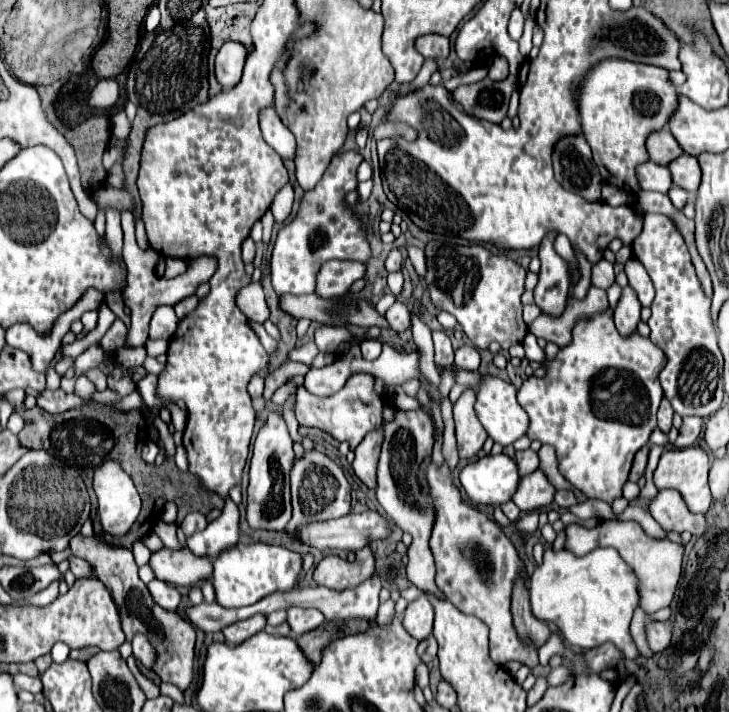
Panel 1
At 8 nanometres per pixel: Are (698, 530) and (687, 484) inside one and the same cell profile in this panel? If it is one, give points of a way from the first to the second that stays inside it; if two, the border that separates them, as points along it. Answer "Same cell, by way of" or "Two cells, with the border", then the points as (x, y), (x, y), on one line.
Two cells, with the border (660, 490), (676, 489), (677, 491), (680, 491), (680, 494), (683, 495), (684, 502), (687, 503), (689, 511), (695, 512), (696, 514), (706, 514)

